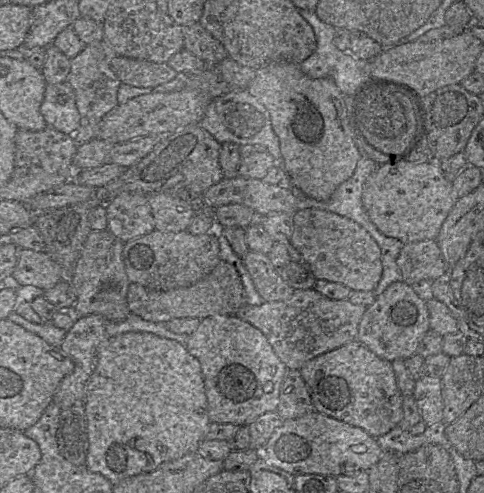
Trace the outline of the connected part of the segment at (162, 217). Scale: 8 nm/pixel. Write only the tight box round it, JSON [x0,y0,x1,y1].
[146,195,194,232]

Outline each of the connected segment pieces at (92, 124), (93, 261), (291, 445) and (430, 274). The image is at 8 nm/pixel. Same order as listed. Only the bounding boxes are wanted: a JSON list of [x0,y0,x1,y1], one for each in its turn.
[[68,39,122,145],[70,229,131,321],[262,411,382,477],[397,240,449,285]]

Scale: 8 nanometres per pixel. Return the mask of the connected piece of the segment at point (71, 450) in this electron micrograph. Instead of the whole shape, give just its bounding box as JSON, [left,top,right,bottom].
[56,401,88,464]

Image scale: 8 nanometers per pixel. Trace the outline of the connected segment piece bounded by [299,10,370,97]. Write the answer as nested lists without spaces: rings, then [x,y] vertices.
[[[299,10],[299,13],[312,27],[316,38],[315,51],[299,64],[300,70],[311,79],[332,78],[344,97],[353,97],[369,79],[370,60],[359,60],[351,53],[339,50],[334,44],[337,29],[319,20],[315,12]]]

